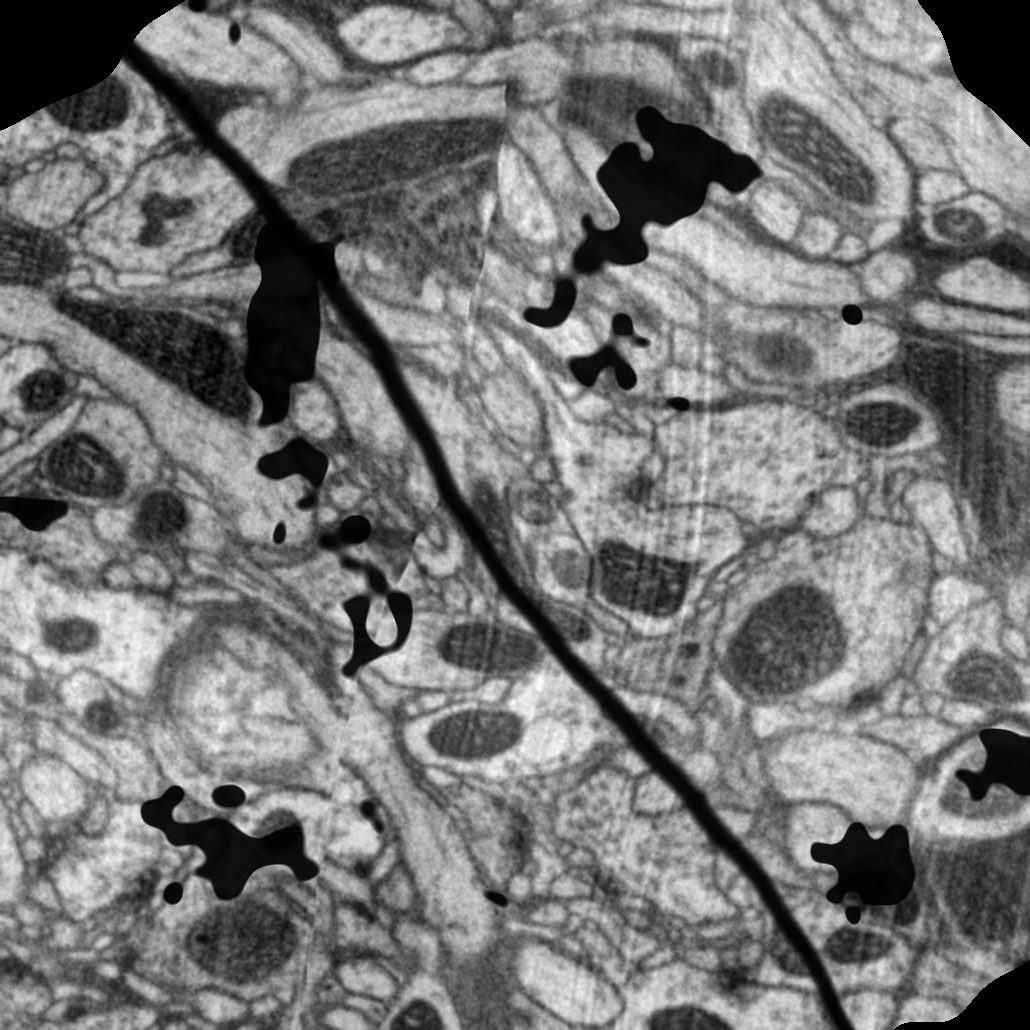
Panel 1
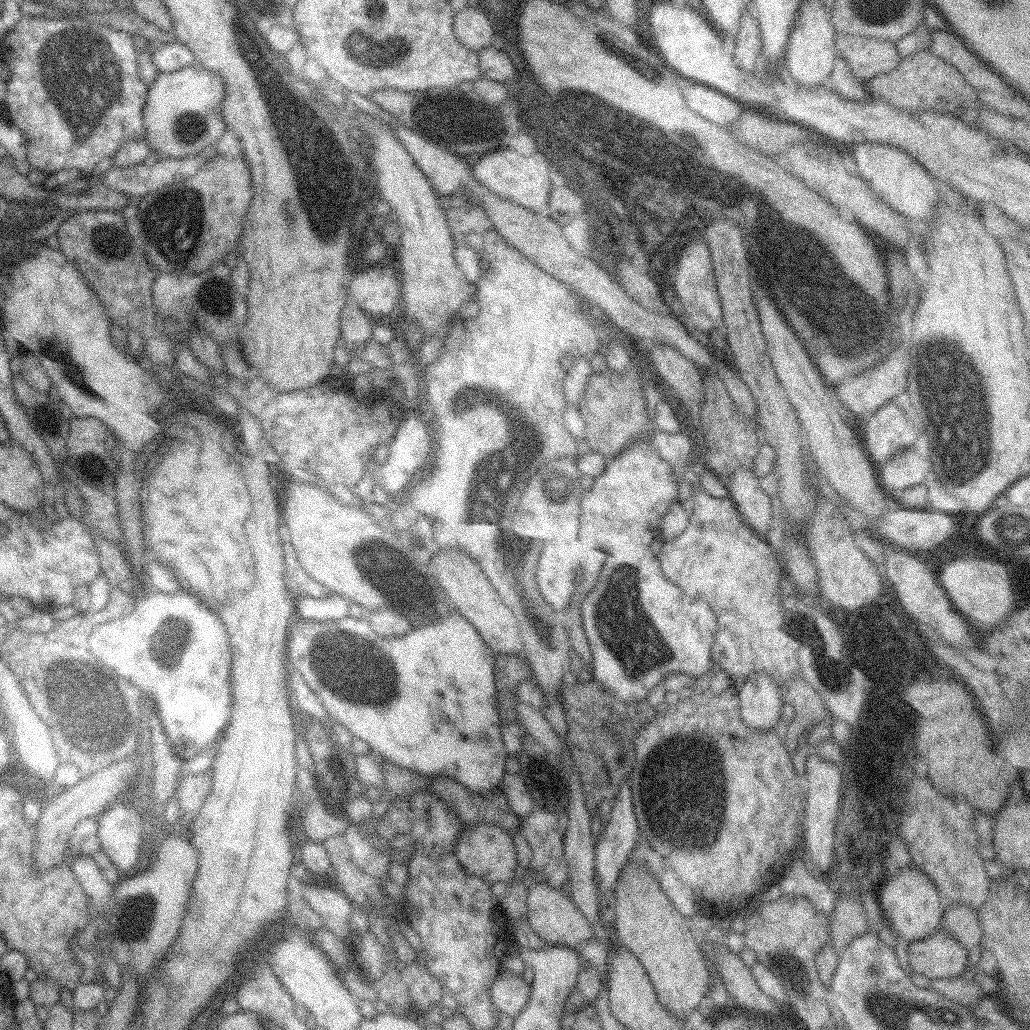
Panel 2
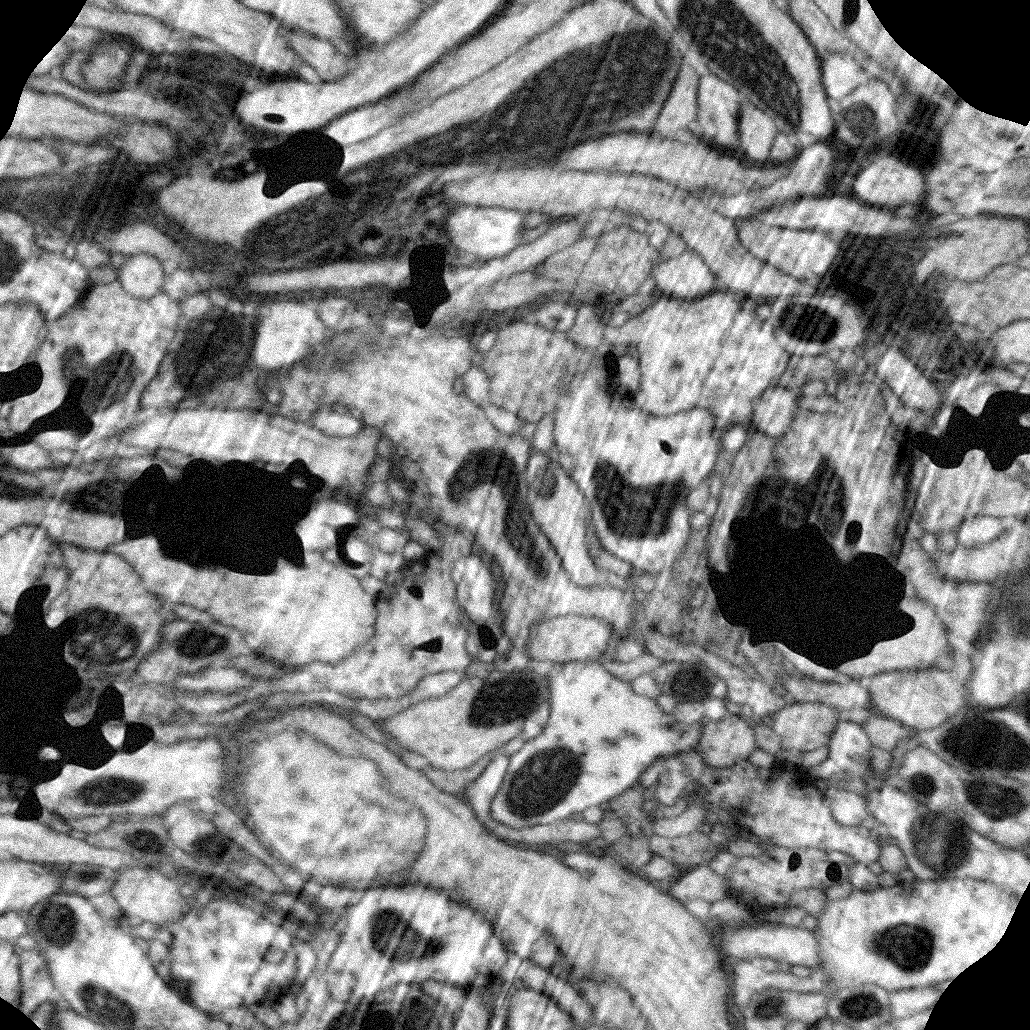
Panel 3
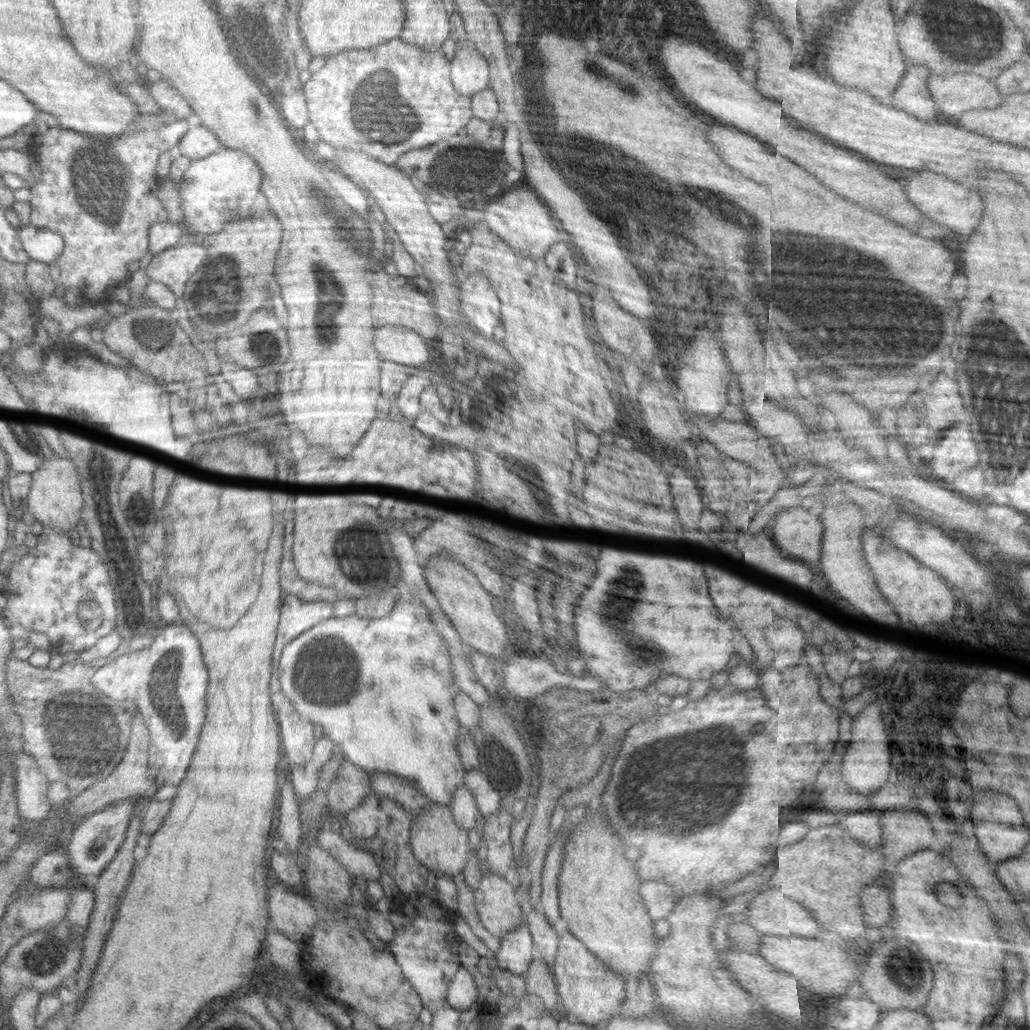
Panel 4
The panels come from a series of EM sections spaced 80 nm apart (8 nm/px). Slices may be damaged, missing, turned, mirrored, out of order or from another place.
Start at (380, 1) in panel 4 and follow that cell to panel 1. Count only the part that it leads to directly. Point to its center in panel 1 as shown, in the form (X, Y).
(49, 199)

